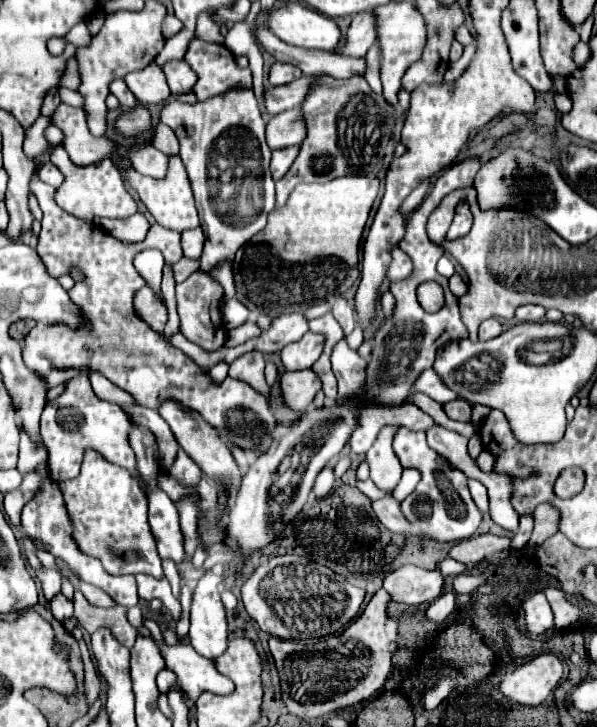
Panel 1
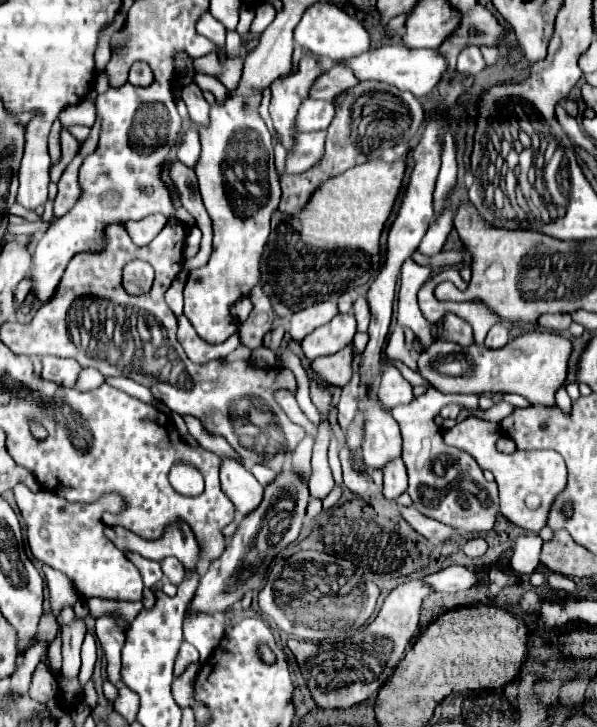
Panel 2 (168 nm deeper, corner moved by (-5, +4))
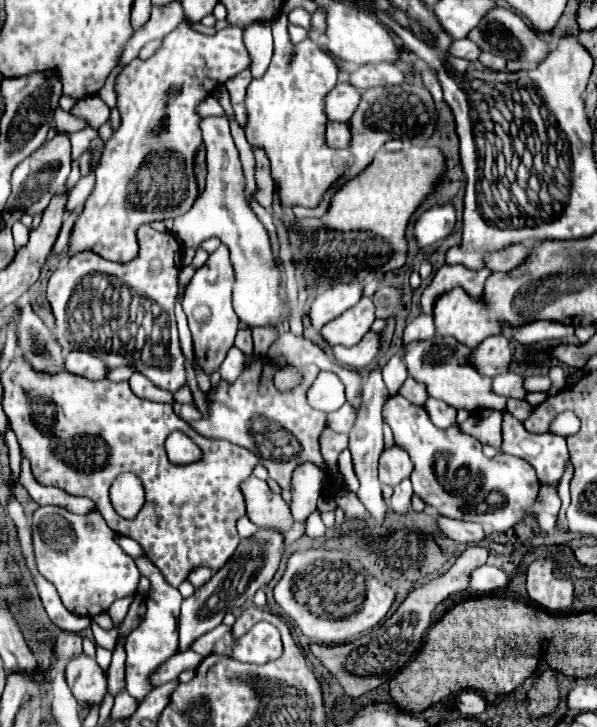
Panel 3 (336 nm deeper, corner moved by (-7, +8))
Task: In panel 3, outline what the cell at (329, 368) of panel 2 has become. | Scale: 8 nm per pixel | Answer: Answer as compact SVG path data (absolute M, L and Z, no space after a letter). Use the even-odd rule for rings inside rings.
M368 332L356 346L352 348L344 348L344 346L334 346L332 354L336 358L336 362L344 364L344 366L352 366L356 370L368 366L376 354L380 350L380 338L374 332Z

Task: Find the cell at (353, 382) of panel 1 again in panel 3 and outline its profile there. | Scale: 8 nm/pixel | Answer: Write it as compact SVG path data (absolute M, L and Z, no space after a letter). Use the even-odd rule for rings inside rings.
M398 444L384 448L378 460L378 472L380 472L380 482L388 486L396 486L402 478L408 478L412 472L412 462L406 450L400 448Z

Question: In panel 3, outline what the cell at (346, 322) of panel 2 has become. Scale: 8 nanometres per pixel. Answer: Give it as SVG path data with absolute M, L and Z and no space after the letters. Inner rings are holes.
M362 298L348 312L340 314L336 320L330 320L322 326L320 334L330 346L354 346L370 330L374 322L374 302L372 298Z

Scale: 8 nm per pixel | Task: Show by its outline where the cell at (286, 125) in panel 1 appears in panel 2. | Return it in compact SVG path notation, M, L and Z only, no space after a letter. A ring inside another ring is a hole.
M306 100L298 112L298 132L312 132L312 130L326 130L334 120L334 102L326 100Z

